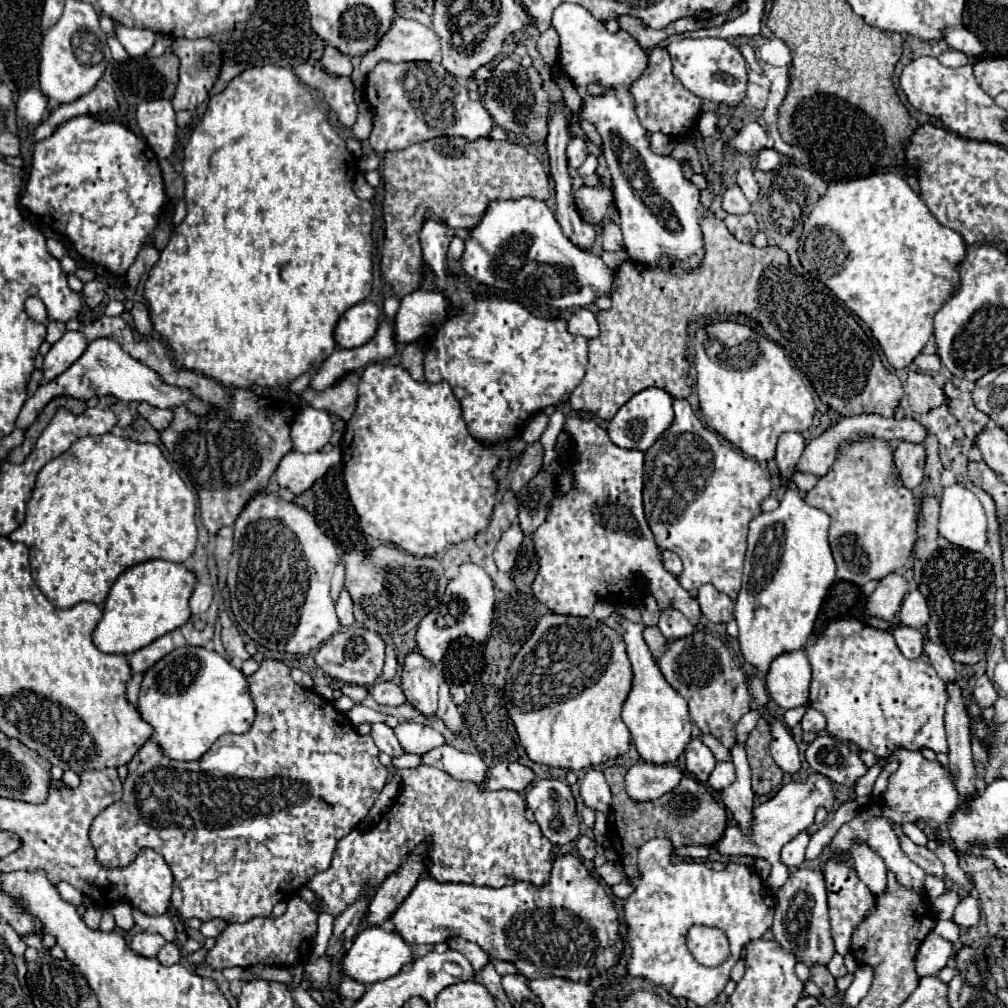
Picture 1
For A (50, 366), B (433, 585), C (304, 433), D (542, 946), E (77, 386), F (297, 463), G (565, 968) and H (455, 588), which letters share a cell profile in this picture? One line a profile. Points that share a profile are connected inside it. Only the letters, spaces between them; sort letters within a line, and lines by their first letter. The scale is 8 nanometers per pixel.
A
B
C
D G
E
F
H

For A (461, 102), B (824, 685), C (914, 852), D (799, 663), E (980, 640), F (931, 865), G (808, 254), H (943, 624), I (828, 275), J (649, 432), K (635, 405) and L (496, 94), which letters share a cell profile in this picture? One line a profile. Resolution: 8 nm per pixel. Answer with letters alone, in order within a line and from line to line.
A
B
C F
D
E H
G I
J K
L

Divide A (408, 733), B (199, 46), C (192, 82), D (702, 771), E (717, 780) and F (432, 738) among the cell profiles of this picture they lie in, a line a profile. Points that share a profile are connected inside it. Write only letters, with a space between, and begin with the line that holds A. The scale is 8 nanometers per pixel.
A F
B C
D
E

